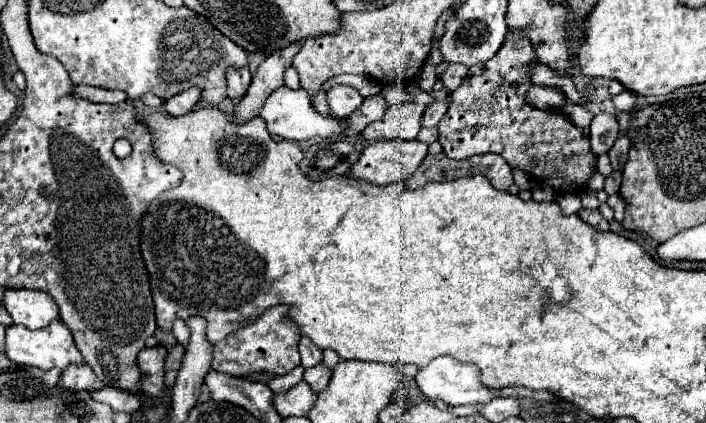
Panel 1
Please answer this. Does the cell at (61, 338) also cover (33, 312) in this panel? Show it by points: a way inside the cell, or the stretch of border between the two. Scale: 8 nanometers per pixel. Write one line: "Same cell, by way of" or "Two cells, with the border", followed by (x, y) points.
Two cells, with the border (13, 324), (25, 326), (30, 330), (37, 330), (47, 327), (53, 321), (60, 320)

